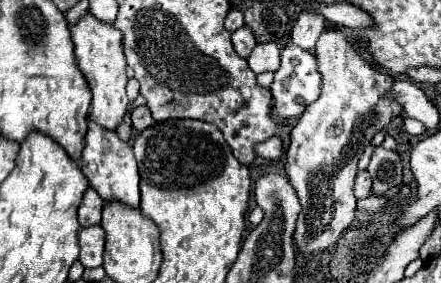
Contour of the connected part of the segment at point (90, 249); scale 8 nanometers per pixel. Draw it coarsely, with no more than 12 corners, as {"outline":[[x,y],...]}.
{"outline":[[85,227],[79,233],[83,267],[101,267],[105,231]]}

